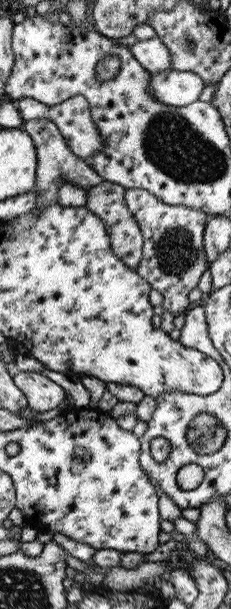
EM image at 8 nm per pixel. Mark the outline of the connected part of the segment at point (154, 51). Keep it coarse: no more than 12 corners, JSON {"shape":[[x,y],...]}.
{"shape":[[157,37],[129,46],[150,73],[171,70],[171,56]]}

